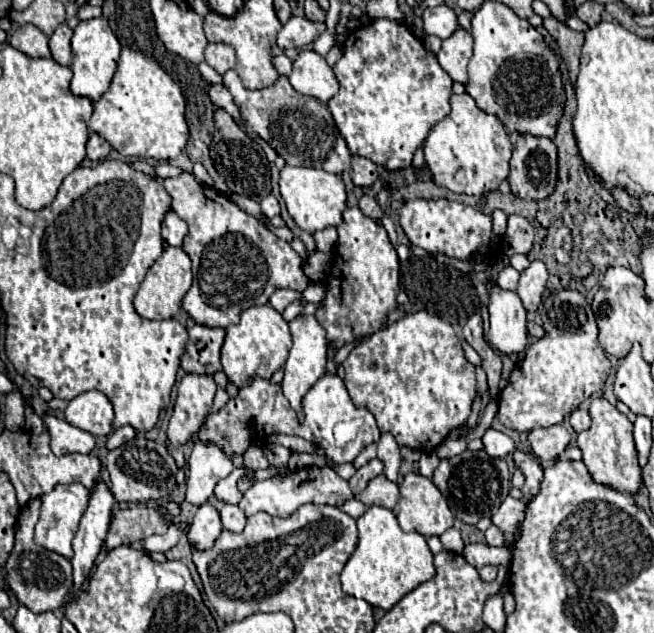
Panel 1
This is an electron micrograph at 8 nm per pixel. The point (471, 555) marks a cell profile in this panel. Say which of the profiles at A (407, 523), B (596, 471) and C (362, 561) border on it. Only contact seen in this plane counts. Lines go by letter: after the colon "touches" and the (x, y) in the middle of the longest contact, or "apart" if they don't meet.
A: apart
B: apart
C: apart

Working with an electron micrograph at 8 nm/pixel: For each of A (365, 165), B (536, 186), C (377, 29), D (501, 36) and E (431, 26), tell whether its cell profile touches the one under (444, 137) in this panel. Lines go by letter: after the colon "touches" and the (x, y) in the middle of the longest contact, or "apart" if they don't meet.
A: apart
B: touches (510, 156)
C: touches (441, 119)
D: touches (486, 112)
E: apart

